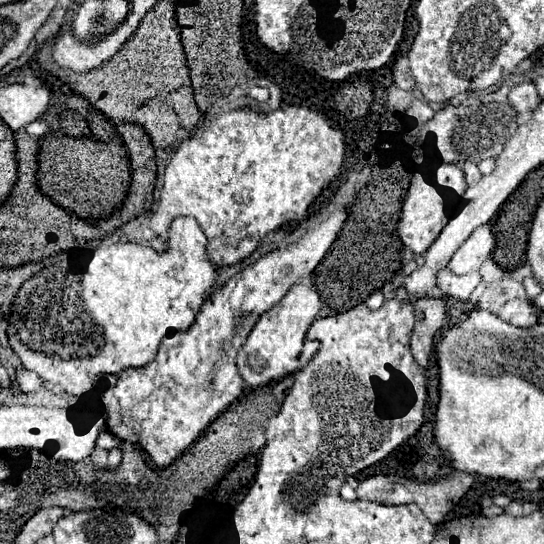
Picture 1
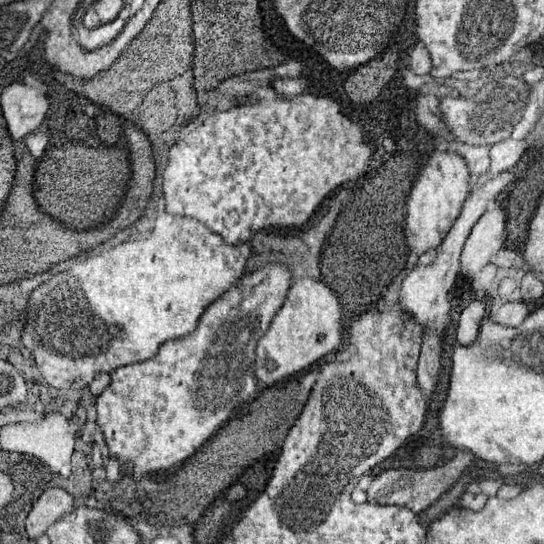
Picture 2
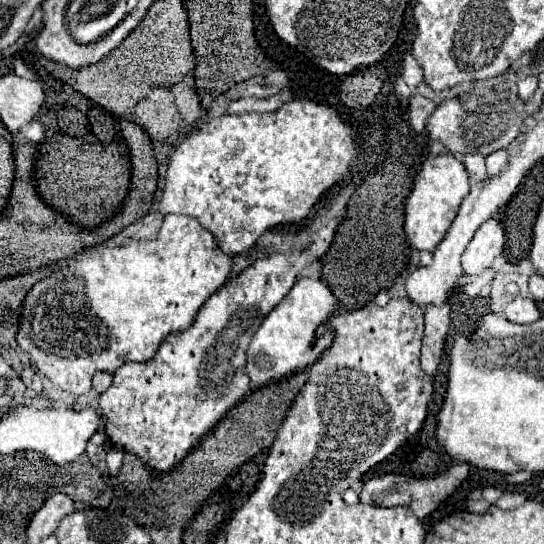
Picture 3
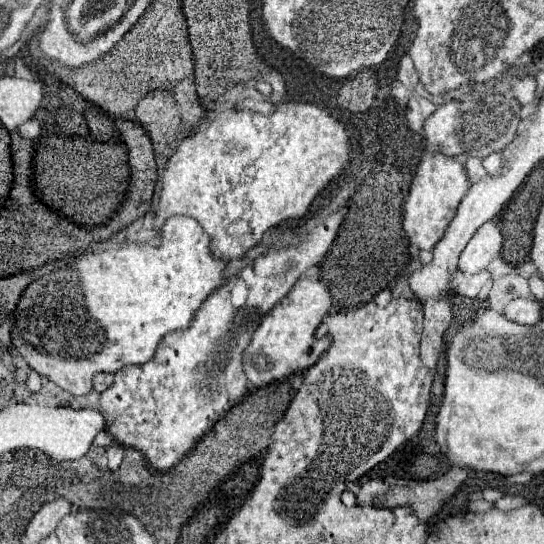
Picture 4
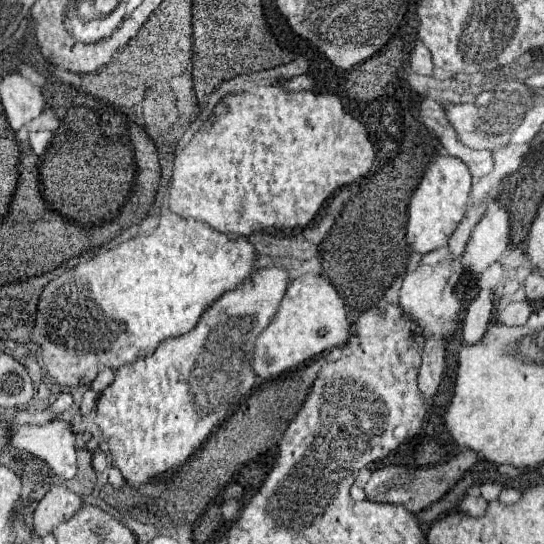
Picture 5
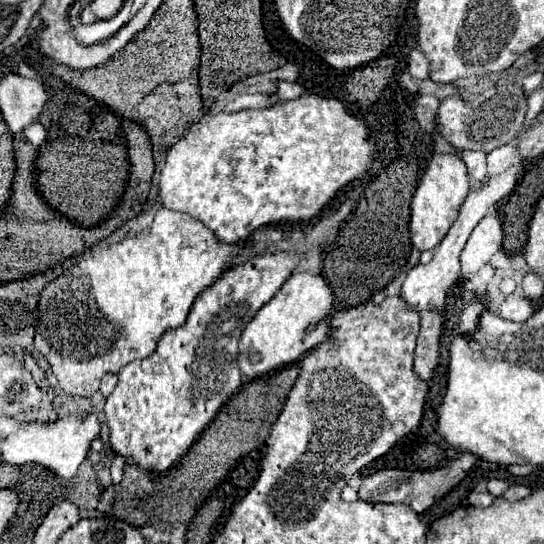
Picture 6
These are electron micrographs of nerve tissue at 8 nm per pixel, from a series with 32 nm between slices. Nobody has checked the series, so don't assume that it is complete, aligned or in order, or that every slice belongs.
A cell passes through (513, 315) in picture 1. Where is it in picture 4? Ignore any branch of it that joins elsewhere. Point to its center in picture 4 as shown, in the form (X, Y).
(522, 311)

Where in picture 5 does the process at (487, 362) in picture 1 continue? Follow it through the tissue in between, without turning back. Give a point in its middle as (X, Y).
(516, 392)

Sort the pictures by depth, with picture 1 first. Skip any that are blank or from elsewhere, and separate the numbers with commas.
1, 4, 3, 6, 2, 5

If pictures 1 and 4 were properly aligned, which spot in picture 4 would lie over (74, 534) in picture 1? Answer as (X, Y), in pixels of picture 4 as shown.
(77, 532)

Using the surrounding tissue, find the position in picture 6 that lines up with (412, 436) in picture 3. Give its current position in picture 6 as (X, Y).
(409, 433)

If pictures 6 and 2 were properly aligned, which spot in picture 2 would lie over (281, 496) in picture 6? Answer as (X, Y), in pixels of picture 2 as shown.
(291, 501)

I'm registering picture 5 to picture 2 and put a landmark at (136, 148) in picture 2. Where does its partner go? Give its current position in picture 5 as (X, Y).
(139, 147)

